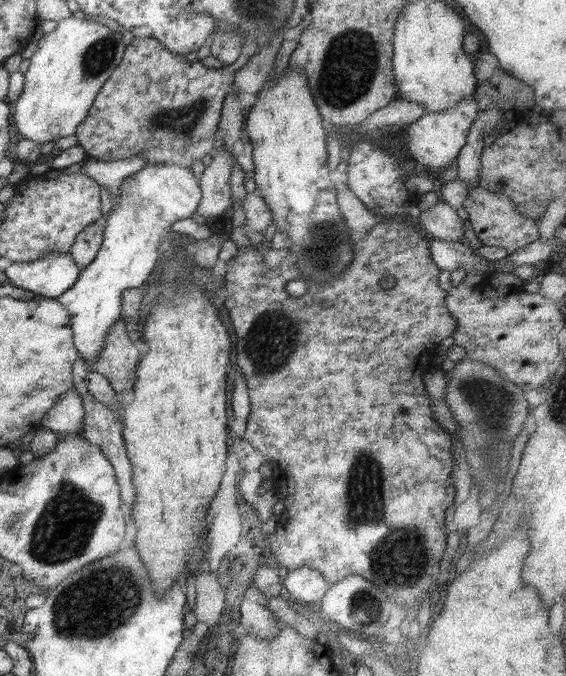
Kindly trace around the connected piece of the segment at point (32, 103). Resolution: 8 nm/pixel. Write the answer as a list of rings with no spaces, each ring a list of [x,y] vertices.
[[[72,16],[58,21],[56,30],[42,38],[38,51],[30,58],[23,92],[14,106],[16,130],[38,144],[58,143],[74,135],[98,92],[123,60],[126,48],[120,33],[93,19],[84,21]]]

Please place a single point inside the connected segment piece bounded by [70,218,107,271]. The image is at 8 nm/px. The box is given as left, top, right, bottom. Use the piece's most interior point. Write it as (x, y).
(88, 242)

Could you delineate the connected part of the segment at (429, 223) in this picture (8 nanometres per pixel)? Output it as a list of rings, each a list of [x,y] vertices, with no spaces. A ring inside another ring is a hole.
[[[439,200],[418,218],[416,223],[429,238],[446,239],[447,241],[464,242],[464,222],[444,200]]]

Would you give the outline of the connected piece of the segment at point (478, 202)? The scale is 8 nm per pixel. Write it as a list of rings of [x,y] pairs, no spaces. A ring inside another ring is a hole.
[[[478,185],[470,189],[463,207],[469,214],[474,236],[490,248],[506,248],[508,253],[512,253],[540,238],[540,229],[538,229],[540,218],[524,217],[522,213],[516,211],[516,205],[510,201],[510,197],[502,193],[494,193]]]

